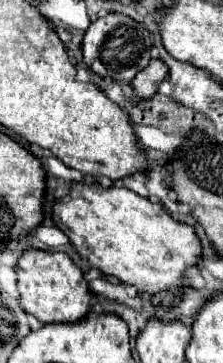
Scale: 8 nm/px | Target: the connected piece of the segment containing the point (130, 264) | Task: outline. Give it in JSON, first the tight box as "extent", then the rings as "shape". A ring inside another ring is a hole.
{"extent":[54,183,202,297],"shape":[[[72,183],[68,195],[54,205],[54,223],[62,229],[76,251],[88,259],[90,267],[102,271],[104,275],[116,277],[124,285],[136,287],[138,293],[150,295],[172,295],[182,297],[184,293],[184,273],[188,267],[198,267],[202,261],[202,243],[190,225],[176,221],[162,205],[154,205],[148,199],[136,195],[126,187],[102,187],[102,185],[78,185]]]}

